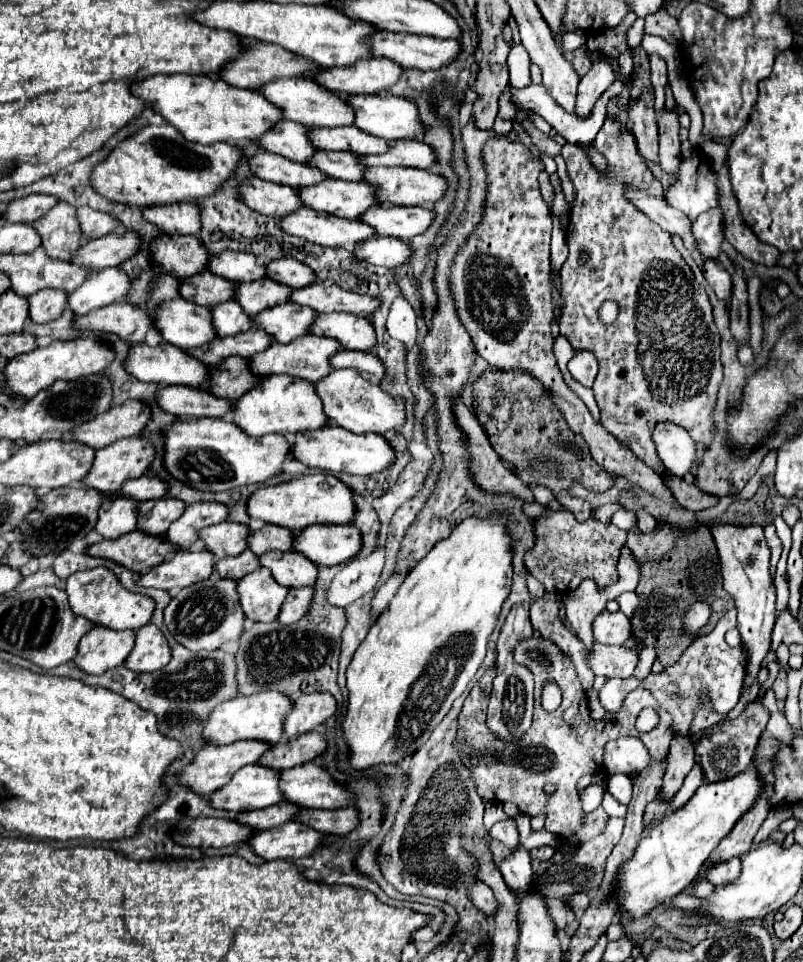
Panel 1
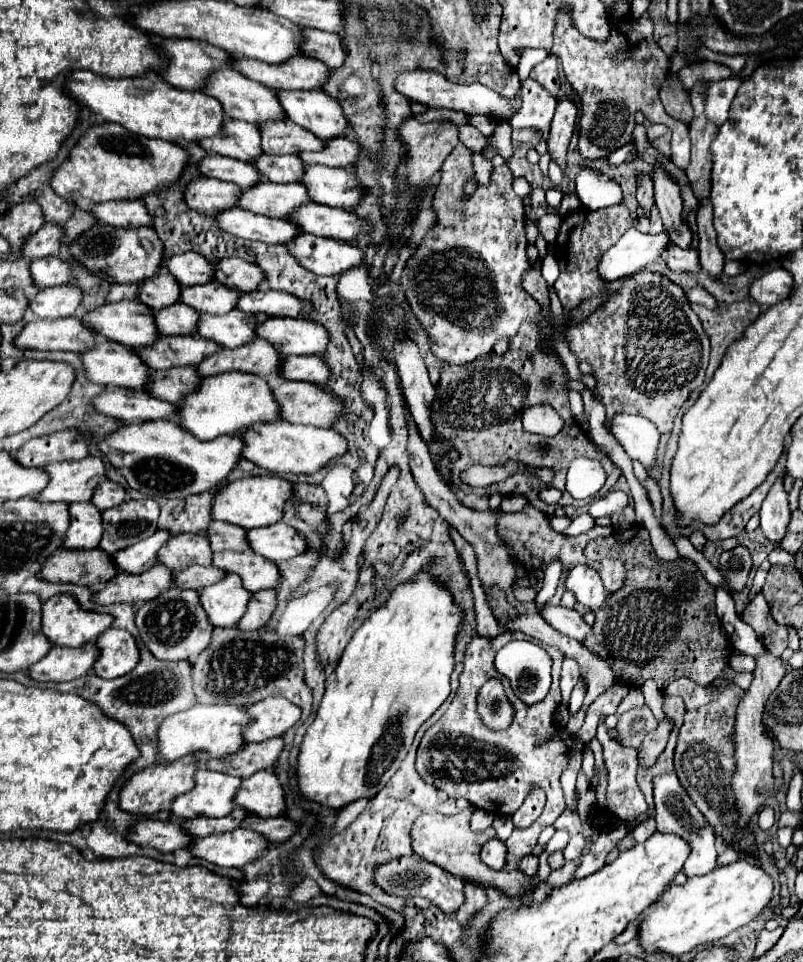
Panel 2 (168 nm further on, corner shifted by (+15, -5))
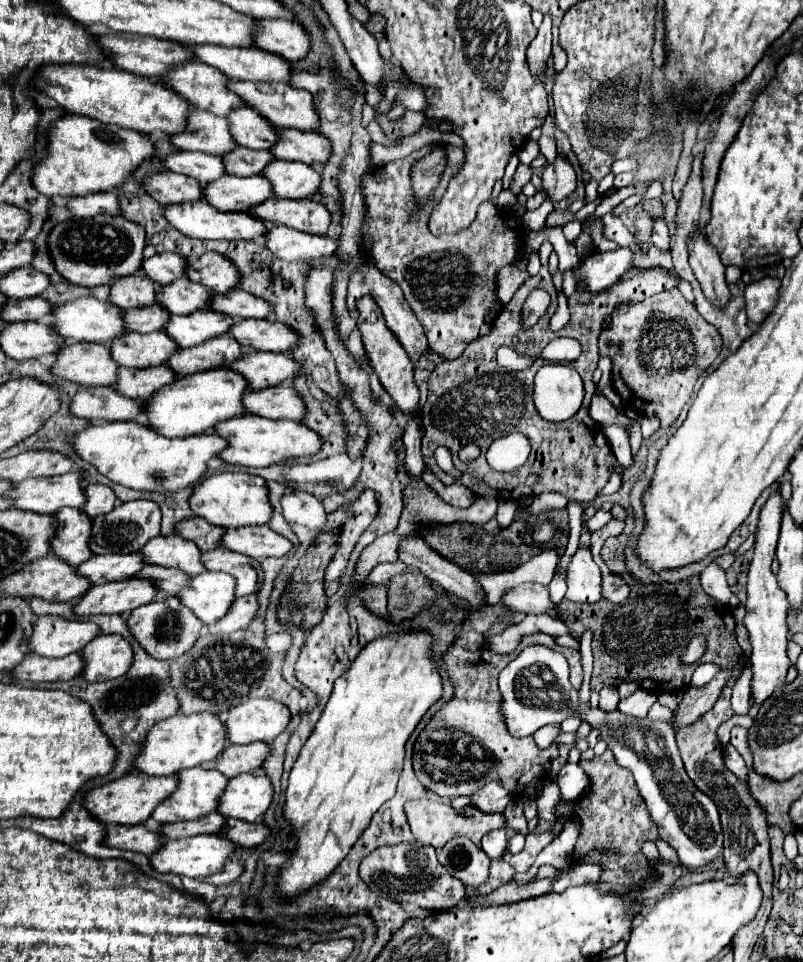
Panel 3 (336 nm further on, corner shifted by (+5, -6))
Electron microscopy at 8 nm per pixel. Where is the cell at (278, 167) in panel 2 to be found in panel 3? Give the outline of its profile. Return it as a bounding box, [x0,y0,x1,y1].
[223,146,277,176]

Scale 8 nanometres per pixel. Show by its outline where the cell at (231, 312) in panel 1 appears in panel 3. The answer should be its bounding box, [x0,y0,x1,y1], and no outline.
[127,304,171,332]

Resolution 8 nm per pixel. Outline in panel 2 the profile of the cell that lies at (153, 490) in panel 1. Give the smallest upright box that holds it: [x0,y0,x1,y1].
[91,481,125,511]

